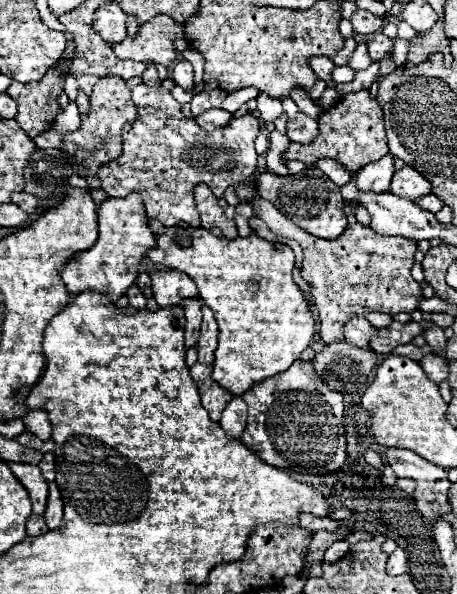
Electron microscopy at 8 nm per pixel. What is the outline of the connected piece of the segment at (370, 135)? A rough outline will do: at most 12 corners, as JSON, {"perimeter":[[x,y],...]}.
{"perimeter":[[368,90],[318,118],[312,144],[282,162],[332,158],[358,172],[388,154],[380,104]]}

